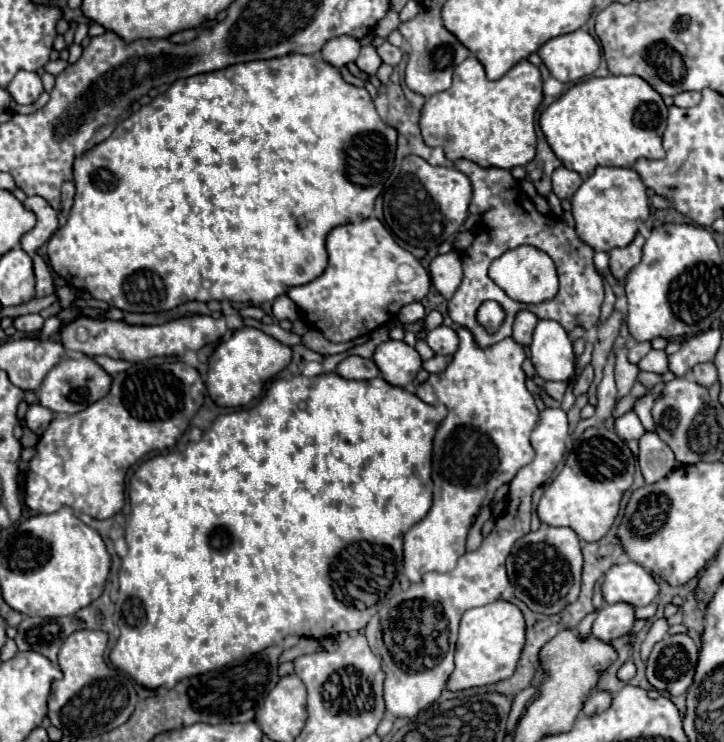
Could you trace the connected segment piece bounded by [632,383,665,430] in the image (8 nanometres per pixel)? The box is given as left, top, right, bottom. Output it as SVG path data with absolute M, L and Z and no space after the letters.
M664 383L657 384L652 390L648 390L644 396L640 396L640 398L634 402L634 408L632 408L632 410L638 414L638 418L640 418L640 422L642 422L642 426L644 426L646 430L654 430L654 422L652 422L650 410L652 410L654 400L661 394L664 386Z

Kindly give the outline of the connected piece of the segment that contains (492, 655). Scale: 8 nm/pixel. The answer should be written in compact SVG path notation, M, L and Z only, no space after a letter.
M496 600L486 606L470 608L464 612L460 622L460 634L456 642L456 670L448 678L448 690L466 690L474 686L488 686L502 680L508 680L516 662L520 660L520 650L524 648L524 616L522 612L504 600Z

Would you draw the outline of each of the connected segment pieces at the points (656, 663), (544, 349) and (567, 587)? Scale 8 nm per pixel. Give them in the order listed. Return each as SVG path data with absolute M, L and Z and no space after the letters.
M688 634L666 636L654 644L648 656L646 678L658 692L666 690L672 696L680 696L692 684L696 660L698 646Z
M538 320L530 344L530 360L544 380L568 380L574 372L574 352L566 330L552 320Z
M542 524L536 532L528 532L514 544L506 562L506 572L514 586L514 596L532 612L550 616L576 602L582 582L582 562L580 540L572 528L552 528Z

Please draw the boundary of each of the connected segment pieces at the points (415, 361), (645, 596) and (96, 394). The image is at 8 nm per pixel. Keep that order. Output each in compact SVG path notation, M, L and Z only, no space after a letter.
M396 340L382 342L372 360L376 362L382 378L392 386L406 386L422 368L420 354L412 346Z
M636 562L614 564L602 582L602 594L608 604L628 602L632 606L650 604L660 592L654 576Z
M88 356L82 358L68 358L56 364L44 378L40 390L38 390L38 400L44 408L56 412L56 414L76 414L84 408L88 408L92 402L98 402L108 394L110 390L110 376Z

